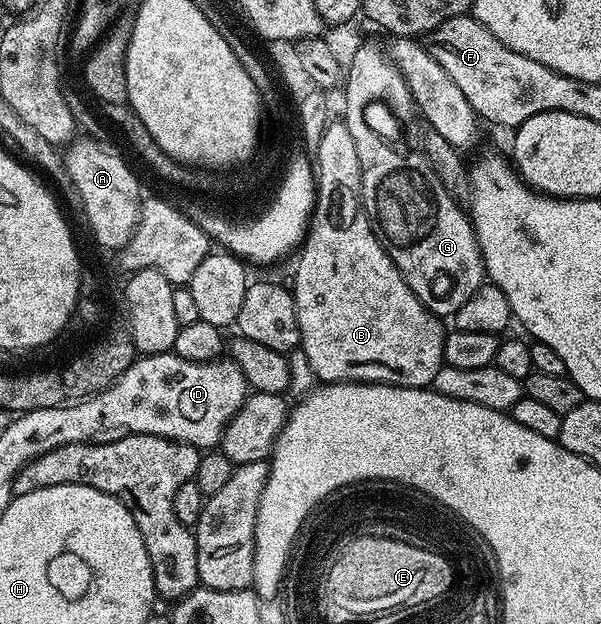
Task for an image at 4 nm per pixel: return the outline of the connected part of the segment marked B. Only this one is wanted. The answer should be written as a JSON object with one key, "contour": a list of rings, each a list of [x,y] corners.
{"contour":[[[331,120],[324,129],[320,138],[320,147],[313,153],[315,173],[315,208],[306,232],[306,238],[301,243],[298,251],[299,263],[295,266],[295,307],[297,308],[297,324],[299,325],[299,346],[303,351],[303,357],[307,359],[309,368],[315,373],[320,383],[328,382],[384,382],[387,386],[422,386],[430,387],[434,383],[437,372],[443,365],[443,340],[445,329],[441,323],[440,315],[429,312],[421,300],[405,284],[401,272],[393,264],[393,260],[387,255],[387,249],[379,242],[375,235],[375,228],[367,219],[367,213],[363,207],[363,196],[361,194],[361,160],[357,160],[357,148],[353,144],[353,136],[349,136],[349,128],[346,121]]]}

